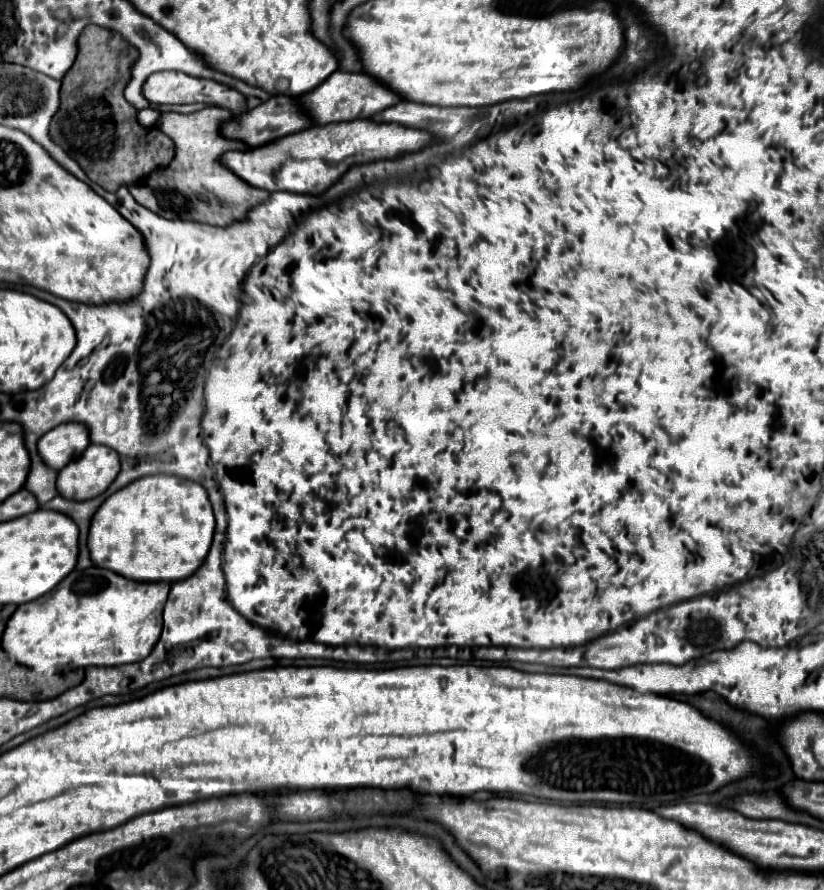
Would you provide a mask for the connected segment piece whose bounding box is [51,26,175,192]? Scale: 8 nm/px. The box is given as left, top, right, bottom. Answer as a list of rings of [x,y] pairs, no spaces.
[[[87,26],[79,36],[77,60],[63,78],[61,112],[53,118],[53,140],[63,146],[81,168],[85,168],[93,182],[109,192],[117,192],[121,186],[129,188],[131,184],[143,184],[153,172],[167,168],[175,154],[173,144],[165,146],[165,138],[151,140],[155,128],[141,126],[137,122],[139,110],[123,96],[137,54],[139,52],[133,50],[119,32],[101,26]]]

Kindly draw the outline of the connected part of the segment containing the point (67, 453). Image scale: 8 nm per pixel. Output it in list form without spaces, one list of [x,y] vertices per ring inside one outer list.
[[[59,424],[47,434],[43,434],[37,442],[37,450],[41,460],[53,468],[61,470],[73,458],[81,456],[81,452],[89,446],[89,432],[83,424]]]

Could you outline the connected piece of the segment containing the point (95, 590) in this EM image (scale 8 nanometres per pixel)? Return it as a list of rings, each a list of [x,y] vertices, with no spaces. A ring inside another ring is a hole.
[[[95,566],[73,570],[53,592],[47,592],[41,600],[21,604],[13,612],[1,646],[11,660],[37,672],[141,662],[163,630],[167,594],[169,584],[165,582],[135,582]]]

